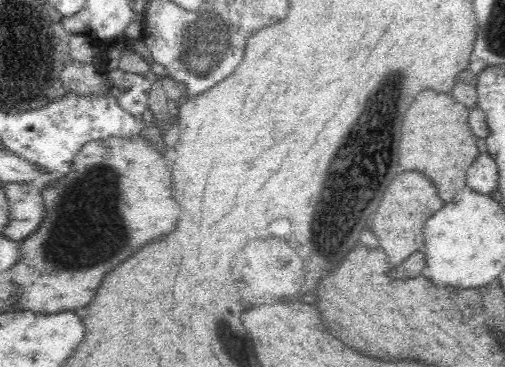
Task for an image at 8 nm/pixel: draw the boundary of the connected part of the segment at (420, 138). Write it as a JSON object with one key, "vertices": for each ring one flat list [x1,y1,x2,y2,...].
{"vertices":[[425,89,415,97,403,121,399,165,403,171,425,173,444,204,453,200,459,189,466,186,467,171,480,154,468,115,468,109,453,95]]}

